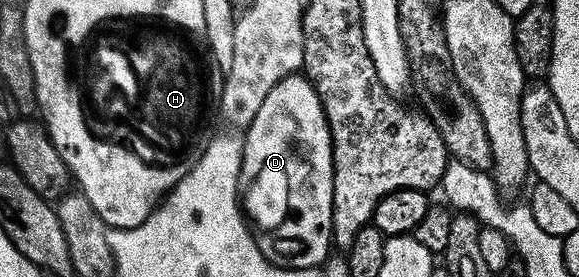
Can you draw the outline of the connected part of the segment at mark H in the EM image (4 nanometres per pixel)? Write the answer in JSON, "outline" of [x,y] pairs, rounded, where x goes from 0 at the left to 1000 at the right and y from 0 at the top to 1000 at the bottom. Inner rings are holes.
{"outline":[[[199,61],[185,76],[178,76],[174,90],[164,94],[155,116],[155,130],[149,137],[140,166],[142,209],[135,220],[135,278],[131,264],[131,307],[136,325],[142,325],[142,357],[147,375],[142,412],[149,433],[149,455],[155,462],[164,495],[190,502],[199,491],[197,458],[204,455],[207,477],[212,480],[207,495],[209,520],[218,534],[226,538],[237,567],[249,574],[257,596],[314,596],[316,588],[332,588],[347,563],[356,523],[364,502],[370,451],[370,408],[378,404],[378,354],[383,347],[383,314],[380,303],[380,253],[370,231],[370,209],[363,199],[363,177],[340,130],[330,126],[321,108],[309,97],[280,97],[287,105],[271,105],[271,87],[256,83],[249,61]],[[155,372],[176,379],[173,386],[155,386]]]}

